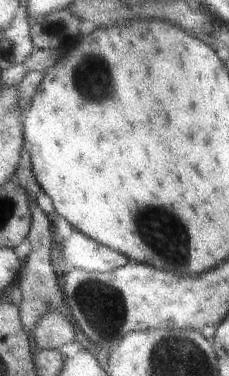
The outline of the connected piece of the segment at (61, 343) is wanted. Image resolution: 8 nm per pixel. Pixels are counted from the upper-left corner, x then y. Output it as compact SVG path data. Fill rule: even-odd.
M50 310L42 316L32 333L40 350L63 350L78 336L74 322L60 310Z

